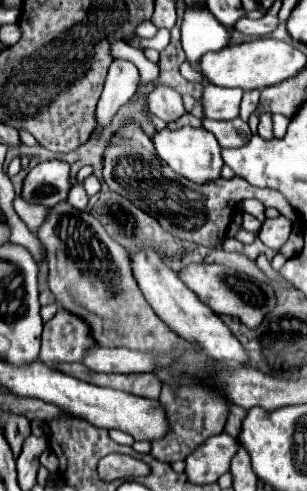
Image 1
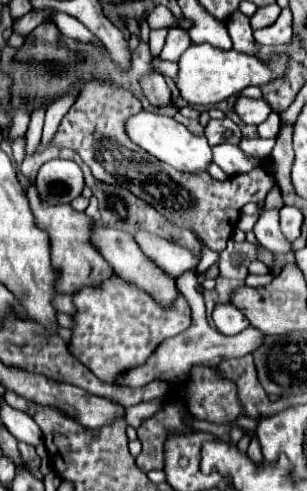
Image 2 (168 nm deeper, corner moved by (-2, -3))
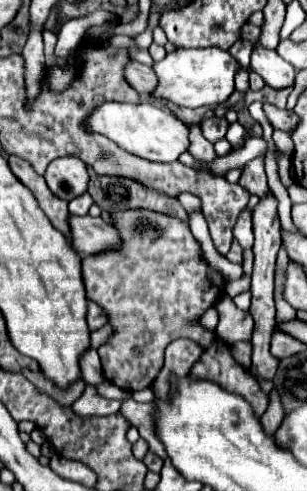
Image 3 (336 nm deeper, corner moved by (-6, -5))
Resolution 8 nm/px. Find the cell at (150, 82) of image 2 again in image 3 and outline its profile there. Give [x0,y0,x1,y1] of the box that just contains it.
[127,61,157,97]

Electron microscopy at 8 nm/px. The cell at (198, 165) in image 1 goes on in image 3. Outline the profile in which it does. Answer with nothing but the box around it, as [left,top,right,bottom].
[87,103,189,163]

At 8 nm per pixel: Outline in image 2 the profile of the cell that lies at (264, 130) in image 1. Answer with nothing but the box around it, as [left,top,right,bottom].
[257,113,279,137]

